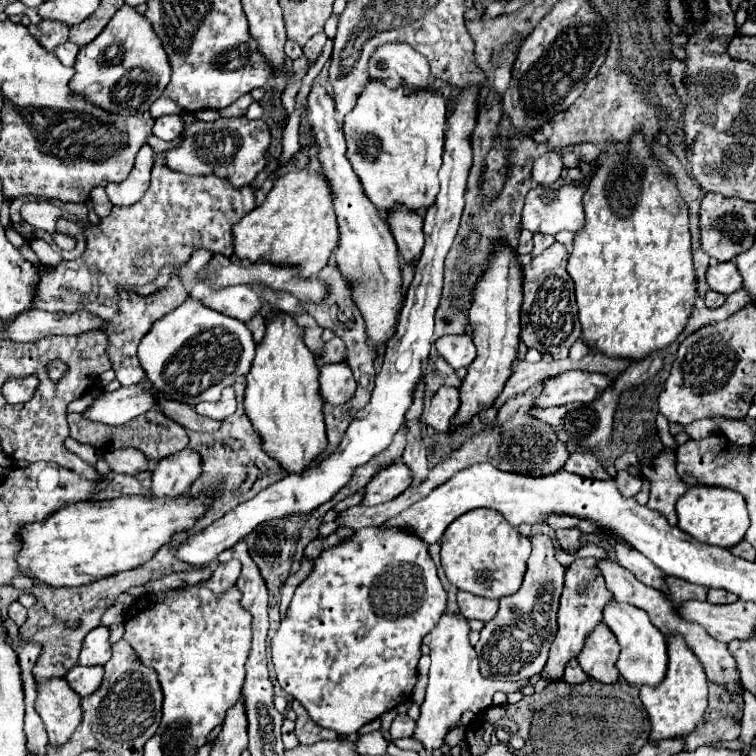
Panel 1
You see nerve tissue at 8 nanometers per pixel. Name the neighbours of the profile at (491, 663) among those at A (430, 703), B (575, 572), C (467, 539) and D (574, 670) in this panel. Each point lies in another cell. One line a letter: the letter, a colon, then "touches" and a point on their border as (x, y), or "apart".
A: touches (492, 678)
B: touches (556, 621)
C: touches (524, 572)
D: apart

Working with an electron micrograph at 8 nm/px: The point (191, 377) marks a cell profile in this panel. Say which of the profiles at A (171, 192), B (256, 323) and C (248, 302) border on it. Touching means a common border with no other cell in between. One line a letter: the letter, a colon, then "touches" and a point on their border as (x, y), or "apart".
A: touches (148, 331)
B: touches (251, 334)
C: touches (217, 311)

